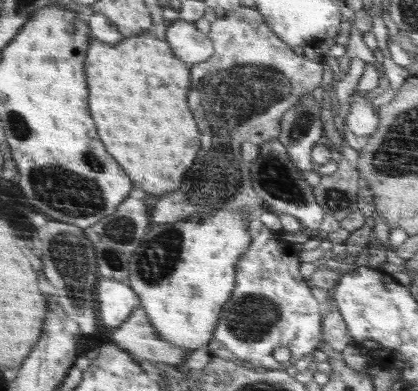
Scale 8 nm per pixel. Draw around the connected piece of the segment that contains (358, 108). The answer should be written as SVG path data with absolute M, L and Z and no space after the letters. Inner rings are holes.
M362 92L359 96L354 96L355 100L350 100L349 114L346 116L347 126L351 132L360 140L365 139L377 130L380 115L375 115L371 102L365 101L367 92Z

